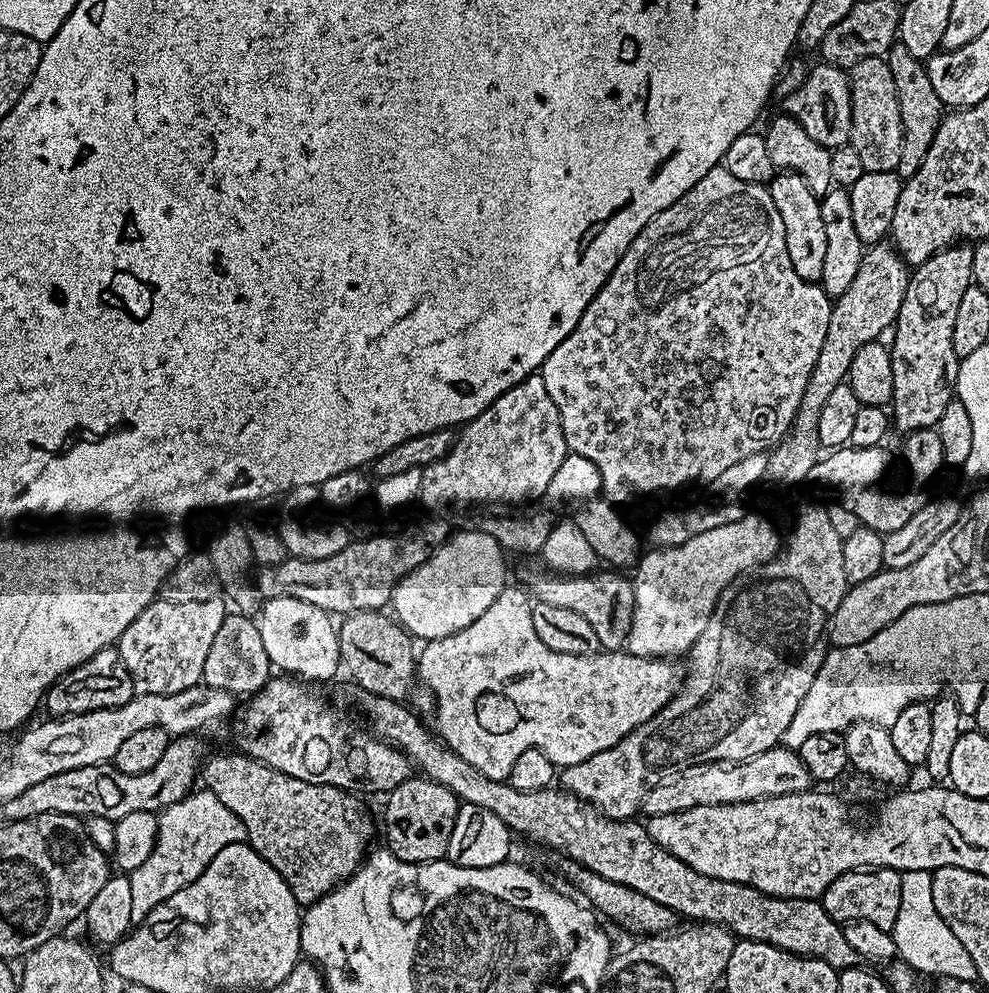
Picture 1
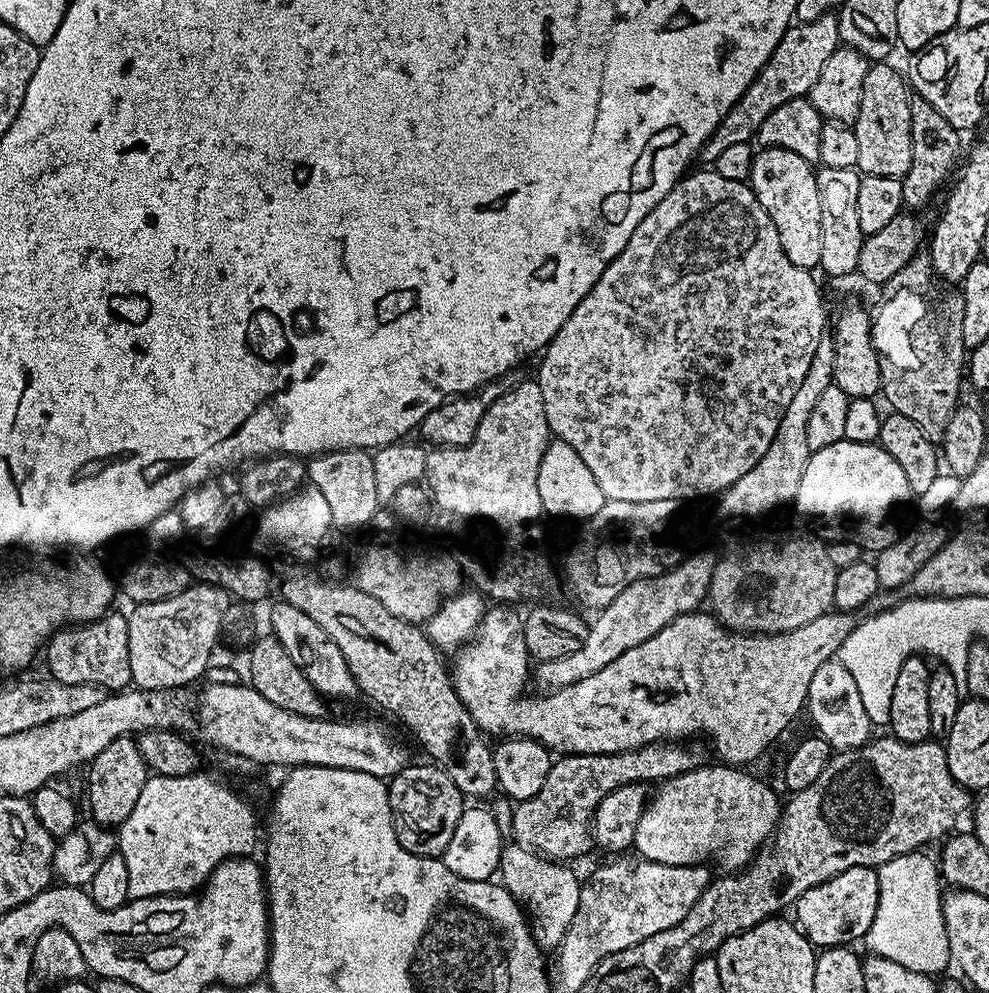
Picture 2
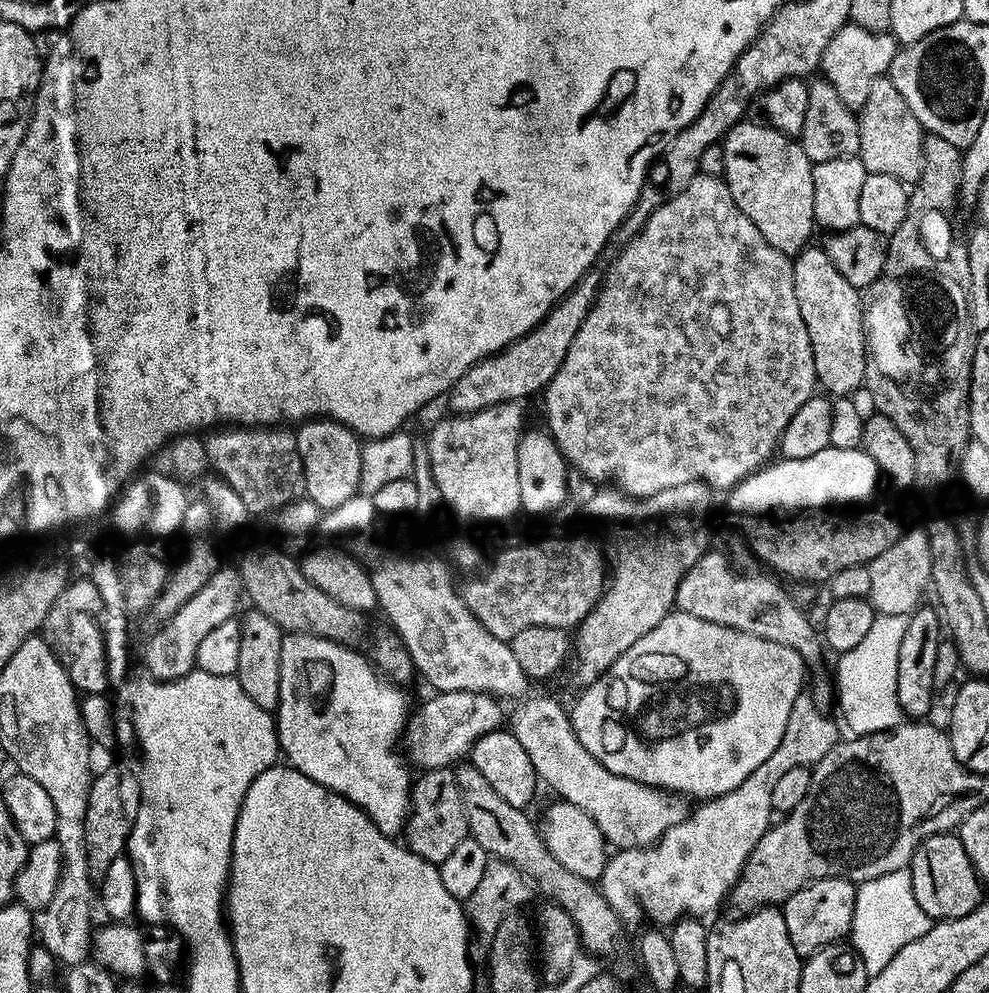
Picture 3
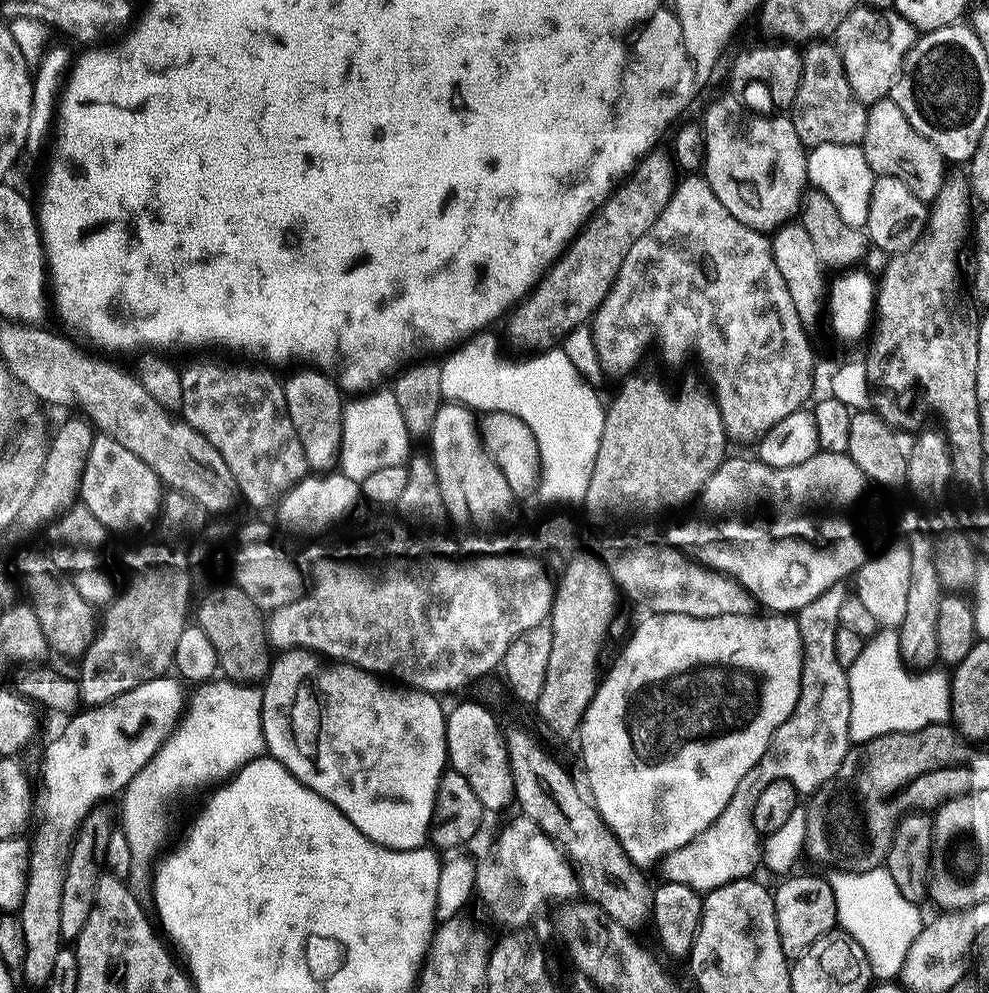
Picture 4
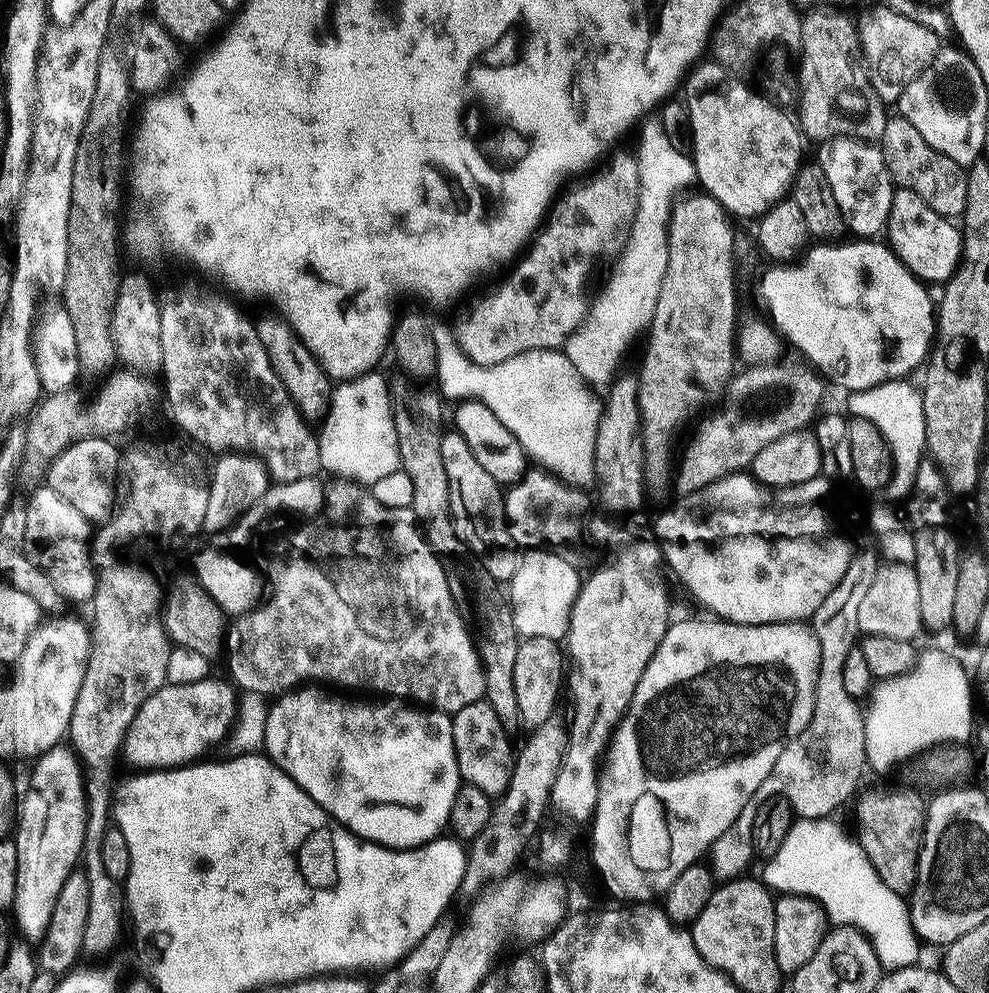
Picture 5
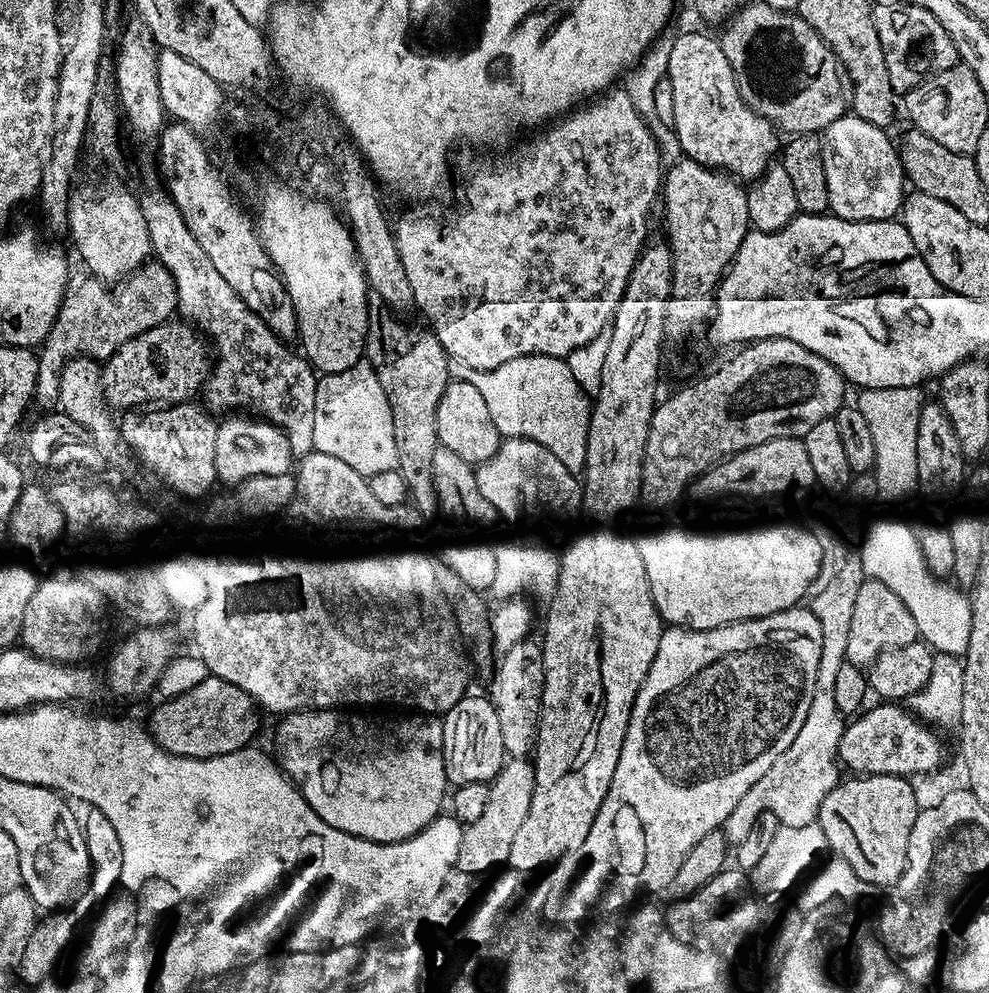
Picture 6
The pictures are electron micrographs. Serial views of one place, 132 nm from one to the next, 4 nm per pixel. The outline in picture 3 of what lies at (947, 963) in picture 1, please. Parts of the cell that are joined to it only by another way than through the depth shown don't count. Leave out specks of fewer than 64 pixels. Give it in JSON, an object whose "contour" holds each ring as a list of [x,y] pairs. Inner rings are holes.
{"contour":[[[907,870],[887,872],[873,880],[865,880],[857,887],[850,944],[866,966],[869,977],[878,975],[888,965],[890,958],[894,958],[894,954],[898,954],[898,950],[906,946],[906,942],[922,938],[929,927],[927,914],[914,898]]]}

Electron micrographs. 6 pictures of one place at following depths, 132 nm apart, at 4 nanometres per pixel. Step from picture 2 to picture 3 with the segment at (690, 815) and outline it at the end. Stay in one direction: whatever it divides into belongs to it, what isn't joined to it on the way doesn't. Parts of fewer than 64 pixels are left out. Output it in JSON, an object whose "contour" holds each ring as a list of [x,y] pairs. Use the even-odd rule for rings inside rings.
{"contour":[[[532,696],[529,700],[522,701],[513,712],[510,712],[510,731],[516,735],[518,742],[522,742],[526,754],[530,754],[530,762],[534,762],[537,777],[543,783],[545,780],[560,795],[557,797],[561,801],[573,804],[586,814],[590,814],[590,818],[594,818],[594,822],[602,830],[605,841],[613,849],[645,849],[649,845],[656,844],[672,826],[685,820],[686,811],[684,811],[685,801],[683,799],[661,789],[651,788],[628,778],[622,778],[618,774],[606,770],[606,766],[599,764],[591,752],[586,750],[586,746],[582,746],[582,742],[578,742],[571,715],[558,701],[544,696]]]}

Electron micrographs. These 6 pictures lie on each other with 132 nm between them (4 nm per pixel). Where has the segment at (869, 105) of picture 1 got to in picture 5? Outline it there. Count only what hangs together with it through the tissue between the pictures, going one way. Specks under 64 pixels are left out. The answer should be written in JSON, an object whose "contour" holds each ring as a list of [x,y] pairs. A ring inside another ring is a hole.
{"contour":[[[899,114],[889,115],[878,141],[880,157],[892,175],[893,185],[910,190],[926,202],[926,206],[933,208],[939,216],[956,218],[963,213],[966,206],[967,175],[946,154],[934,150],[918,130],[914,130],[912,123]]]}

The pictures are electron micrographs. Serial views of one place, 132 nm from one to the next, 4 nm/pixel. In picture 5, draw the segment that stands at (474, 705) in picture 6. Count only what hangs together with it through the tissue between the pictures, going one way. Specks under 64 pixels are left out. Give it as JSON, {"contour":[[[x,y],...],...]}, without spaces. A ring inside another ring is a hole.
{"contour":[[[486,702],[462,706],[452,716],[454,730],[454,750],[460,771],[460,779],[470,786],[478,786],[482,794],[489,798],[499,798],[510,786],[512,766],[514,763],[514,747],[509,733],[504,731],[502,722],[498,722],[498,714]]]}

